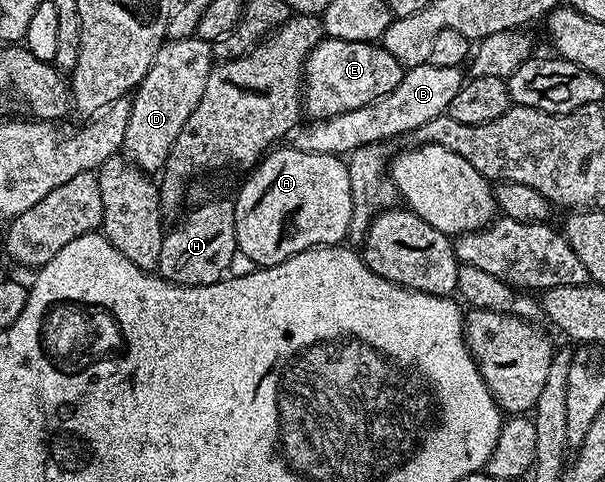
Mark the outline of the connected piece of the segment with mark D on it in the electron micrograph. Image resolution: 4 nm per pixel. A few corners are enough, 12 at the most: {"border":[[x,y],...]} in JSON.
{"border":[[162,43],[130,98],[124,150],[165,167],[204,96],[212,46]]}

